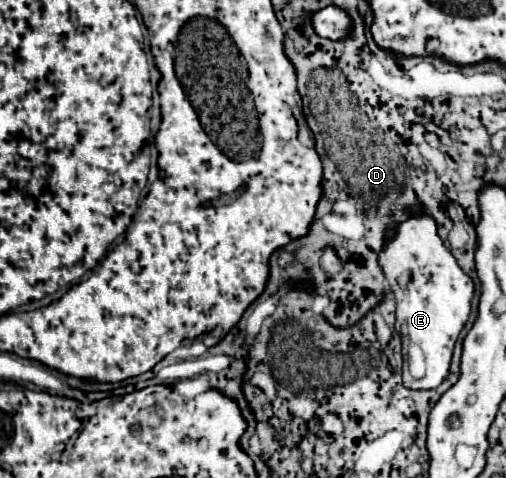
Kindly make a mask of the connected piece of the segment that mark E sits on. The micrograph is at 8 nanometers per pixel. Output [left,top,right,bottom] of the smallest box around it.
[379,210,473,390]

